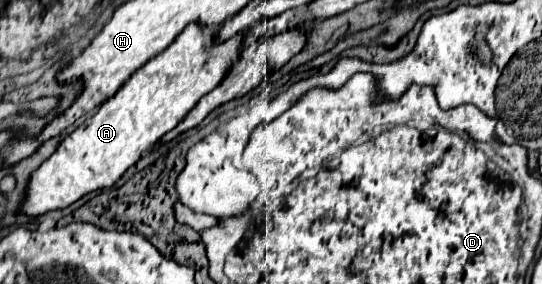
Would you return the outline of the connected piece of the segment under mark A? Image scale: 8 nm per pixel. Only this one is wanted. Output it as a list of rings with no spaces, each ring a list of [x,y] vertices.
[[[188,24],[164,52],[142,66],[142,70],[136,70],[106,104],[86,116],[80,126],[60,142],[58,150],[32,174],[28,198],[20,210],[38,216],[48,210],[66,208],[88,192],[114,186],[146,150],[178,126],[204,94],[218,86],[220,78],[224,78],[238,60],[246,34],[248,30],[214,44],[216,34],[208,34],[206,26]]]

